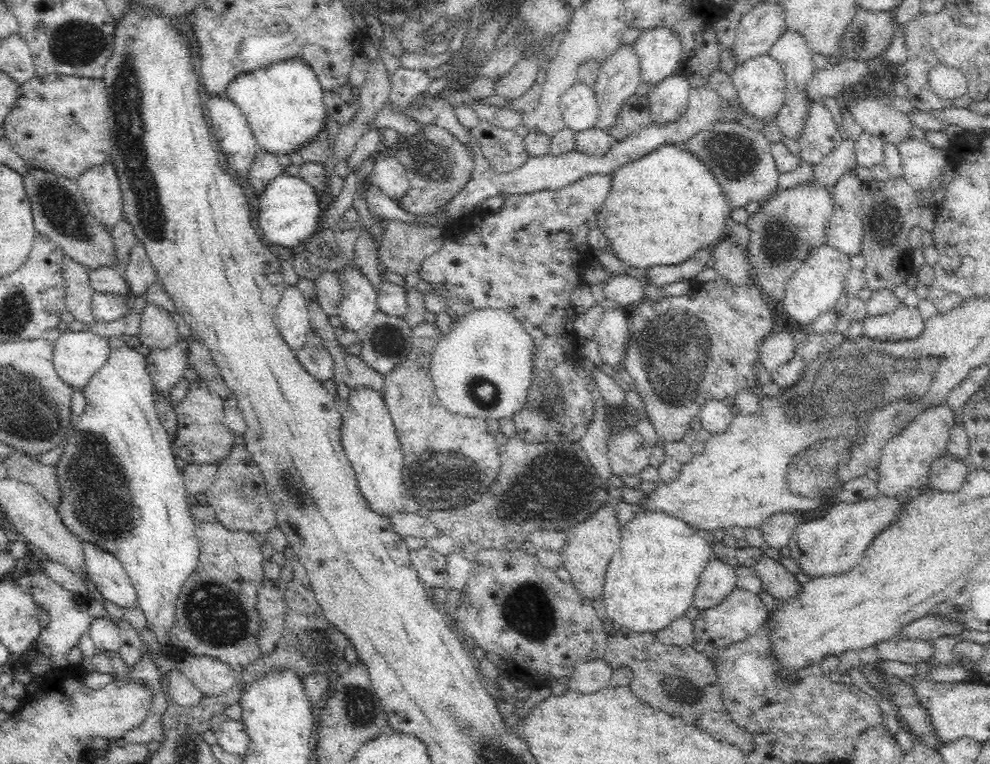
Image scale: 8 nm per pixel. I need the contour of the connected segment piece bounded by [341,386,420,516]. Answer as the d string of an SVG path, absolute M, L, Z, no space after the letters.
M354 387L350 389L348 403L342 412L341 443L343 450L352 464L361 494L368 501L368 507L381 516L390 516L394 512L416 512L420 508L405 488L403 482L403 458L398 442L398 434L394 432L394 423L386 407L386 401L382 393L370 387Z

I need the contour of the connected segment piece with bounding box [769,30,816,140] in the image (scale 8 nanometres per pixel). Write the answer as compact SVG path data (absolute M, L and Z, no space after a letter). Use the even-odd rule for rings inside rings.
M786 30L785 34L774 44L769 56L778 61L785 70L785 85L787 86L783 105L777 113L774 123L780 127L780 132L783 134L782 138L798 140L808 117L811 103L808 95L806 95L806 84L810 82L816 71L813 55L802 35Z

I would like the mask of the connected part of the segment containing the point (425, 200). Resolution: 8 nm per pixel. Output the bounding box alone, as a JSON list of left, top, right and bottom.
[397,124,474,228]

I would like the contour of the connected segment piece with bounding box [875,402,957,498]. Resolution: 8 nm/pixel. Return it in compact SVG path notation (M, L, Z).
M946 402L926 407L907 426L890 438L886 446L882 447L882 458L879 459L878 480L875 482L880 495L886 497L900 497L906 490L912 488L930 487L930 466L932 462L947 454L950 430L956 425L952 407Z

